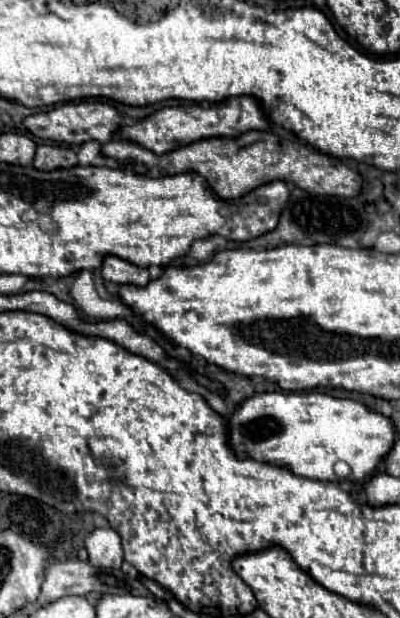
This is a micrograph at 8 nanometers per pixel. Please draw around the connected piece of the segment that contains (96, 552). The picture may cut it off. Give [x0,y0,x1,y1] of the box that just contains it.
[86,528,122,568]

